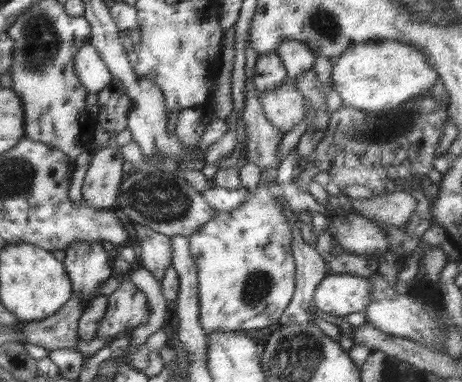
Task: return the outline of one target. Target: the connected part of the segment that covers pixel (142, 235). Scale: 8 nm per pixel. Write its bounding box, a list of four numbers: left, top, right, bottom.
[126,220,172,288]

